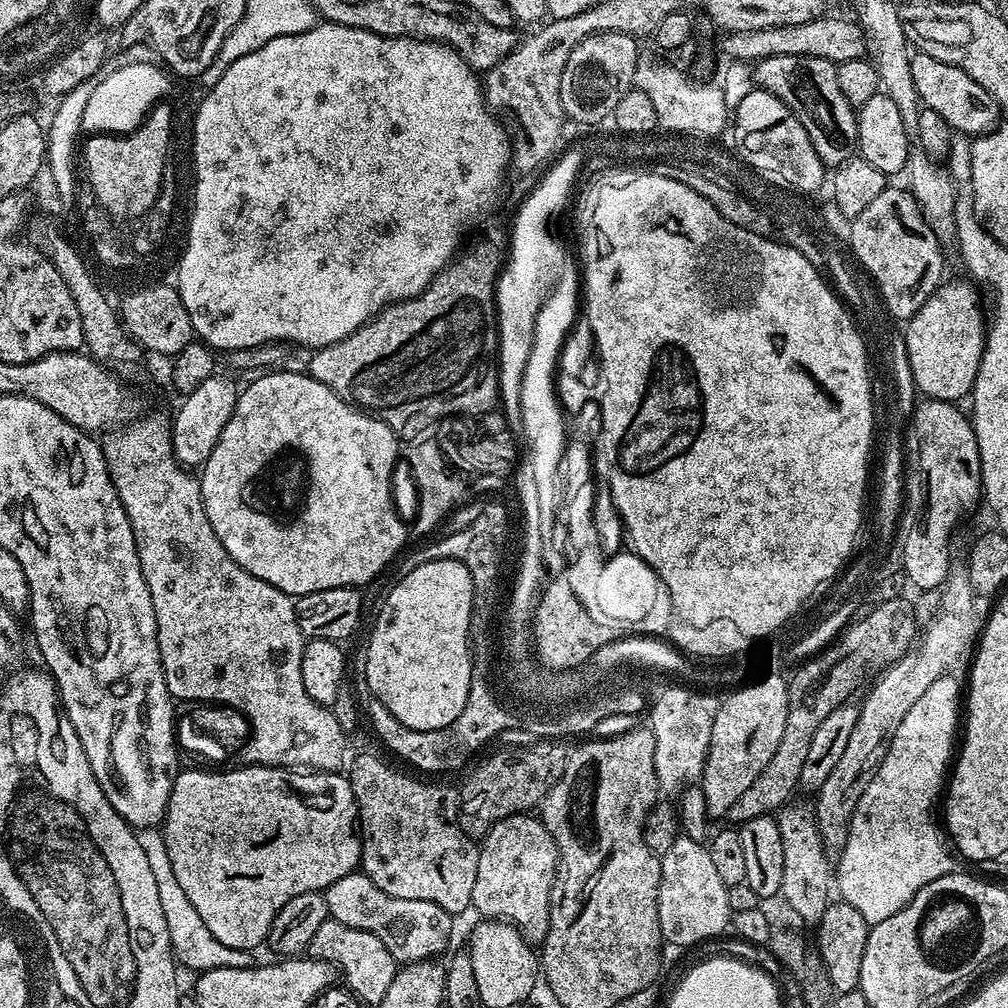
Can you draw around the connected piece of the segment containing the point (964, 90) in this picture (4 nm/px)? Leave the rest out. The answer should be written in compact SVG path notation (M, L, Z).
M917 51L912 56L910 62L910 74L914 78L914 86L919 103L929 112L936 112L948 124L949 129L957 133L967 133L968 136L975 138L985 132L991 132L1002 120L1002 109L1000 103L966 70L958 66L950 66L930 58L930 54Z

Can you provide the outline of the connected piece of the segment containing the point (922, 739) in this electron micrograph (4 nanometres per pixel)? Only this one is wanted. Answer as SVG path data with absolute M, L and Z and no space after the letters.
M945 674L938 678L938 682L934 682L934 686L930 686L930 690L926 690L926 694L922 694L922 698L918 698L918 702L914 702L914 706L910 706L906 718L902 718L902 726L898 726L894 738L888 743L884 761L874 774L870 786L866 786L854 810L848 827L846 846L838 857L840 865L836 864L834 868L834 880L837 885L840 883L840 892L844 895L841 896L843 903L854 906L854 910L858 910L862 918L866 918L869 926L898 914L898 910L906 907L914 894L922 890L922 886L953 871L953 853L944 849L944 844L932 825L932 803L936 800L936 791L945 787L946 773L954 756L952 739L955 736L957 739L958 736L956 711L959 708L961 711L962 684L960 688L952 674Z

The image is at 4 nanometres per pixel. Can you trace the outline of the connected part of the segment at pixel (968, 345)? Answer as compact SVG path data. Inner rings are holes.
M952 280L941 283L936 293L907 321L906 331L903 333L905 346L908 348L909 368L915 387L925 397L934 400L951 400L960 402L972 390L972 383L976 381L978 366L984 356L984 342L986 339L986 312L980 309L980 296L976 293L977 285L959 284Z

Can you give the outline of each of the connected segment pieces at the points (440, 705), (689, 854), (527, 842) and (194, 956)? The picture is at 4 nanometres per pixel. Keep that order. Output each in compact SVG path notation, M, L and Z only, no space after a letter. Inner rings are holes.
M452 559L430 560L405 576L400 576L397 581L397 584L389 590L388 597L384 600L384 609L381 610L380 617L376 620L376 629L373 630L372 637L368 640L368 653L364 656L364 680L368 683L369 690L372 691L371 695L380 700L382 706L386 706L386 710L390 710L390 714L394 714L394 718L398 718L398 722L402 722L414 730L445 728L450 726L450 722L454 722L462 714L463 708L467 704L467 695L470 694L472 653L469 643L469 628L471 626L472 599L474 597L470 570L460 561Z
M683 834L677 835L660 862L658 914L661 937L680 948L714 939L724 927L729 927L733 915L728 905L728 890L722 878L718 878L714 862L710 862L707 847Z
M532 814L508 816L498 821L482 838L479 845L478 878L474 878L472 908L480 911L484 918L503 920L516 925L529 945L543 945L550 926L550 894L556 877L556 866L560 855L554 838L546 830L543 819Z
M159 827L142 828L136 832L138 842L142 846L142 854L146 854L146 862L150 862L150 874L154 874L154 886L158 886L158 898L162 901L162 914L166 914L166 930L170 934L172 955L181 965L196 968L197 973L206 972L209 968L251 968L253 953L242 948L222 946L210 930L206 930L206 922L198 910L194 910L190 898L186 898L178 878L174 878L174 866L170 866L170 854L166 854L164 833Z

